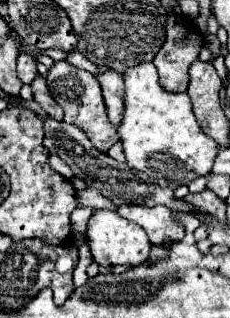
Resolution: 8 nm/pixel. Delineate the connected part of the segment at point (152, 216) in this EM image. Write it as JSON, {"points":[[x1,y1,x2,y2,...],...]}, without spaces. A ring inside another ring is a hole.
{"points":[[123,205,117,209,117,213,141,225,153,245,165,245,167,241,179,243,185,237,183,225,177,225,177,221,173,221,171,209,165,205]]}

